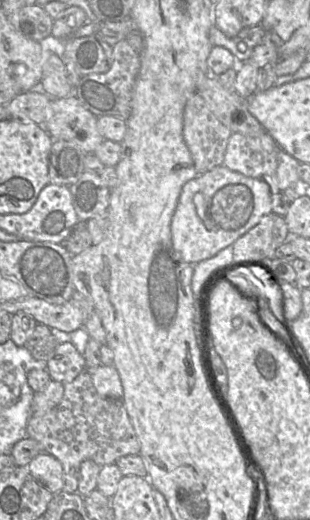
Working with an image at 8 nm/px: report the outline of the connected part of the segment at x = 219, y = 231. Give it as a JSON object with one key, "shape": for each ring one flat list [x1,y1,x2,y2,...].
{"shape":[[223,165,197,175,183,185,172,216,171,240,173,250,185,263,190,265,213,257,253,228,263,216,271,213,270,199,271,191,264,181,231,171]]}

